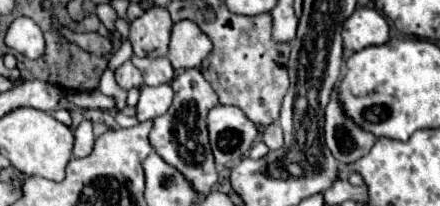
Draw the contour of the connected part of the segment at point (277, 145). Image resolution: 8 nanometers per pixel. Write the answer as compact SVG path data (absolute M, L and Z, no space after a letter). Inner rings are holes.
M271 123L263 131L263 141L267 143L269 149L281 149L283 147L283 129L279 123Z

